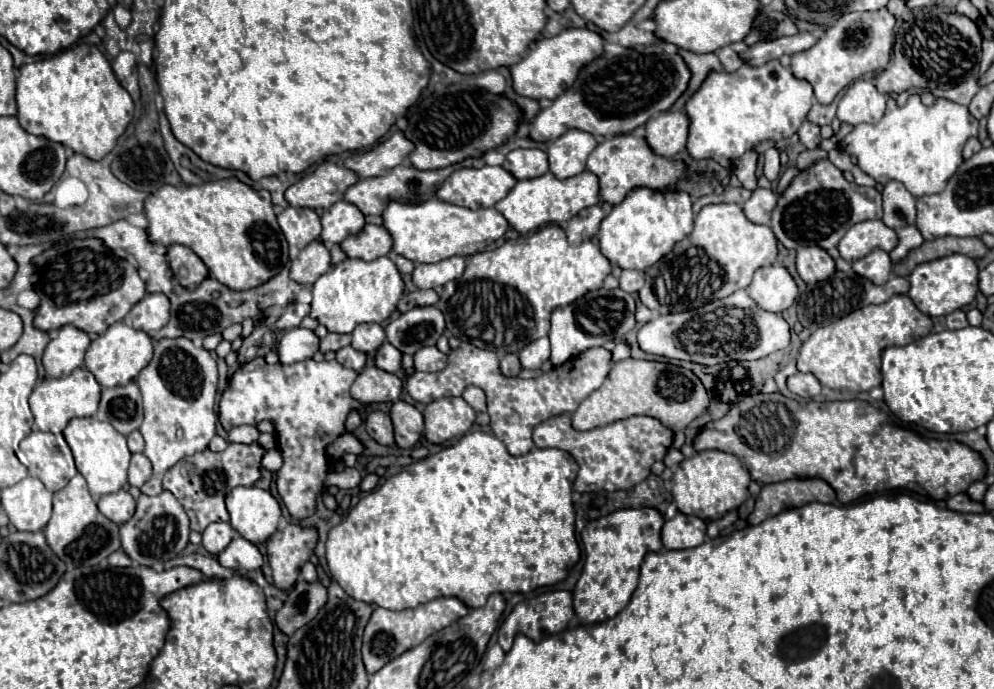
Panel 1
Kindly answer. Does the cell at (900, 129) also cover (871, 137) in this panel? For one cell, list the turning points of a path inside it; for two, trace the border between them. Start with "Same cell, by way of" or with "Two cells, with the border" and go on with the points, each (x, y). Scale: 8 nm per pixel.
Same cell, by way of (872, 136)

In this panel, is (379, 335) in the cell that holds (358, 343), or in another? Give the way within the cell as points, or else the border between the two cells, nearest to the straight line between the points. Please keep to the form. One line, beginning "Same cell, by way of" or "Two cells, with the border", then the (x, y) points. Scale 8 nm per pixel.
Same cell, by way of (372, 345)

